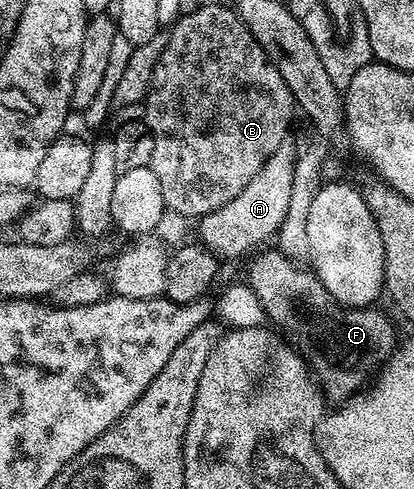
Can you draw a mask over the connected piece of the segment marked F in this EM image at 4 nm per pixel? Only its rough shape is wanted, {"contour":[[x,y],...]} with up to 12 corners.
{"contour":[[279,249],[246,283],[323,398],[365,390],[396,350],[372,307],[341,307]]}

